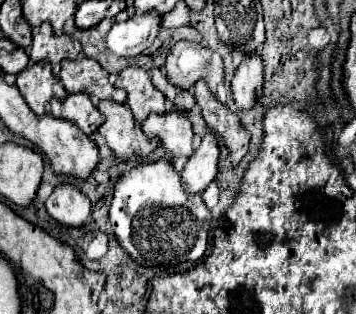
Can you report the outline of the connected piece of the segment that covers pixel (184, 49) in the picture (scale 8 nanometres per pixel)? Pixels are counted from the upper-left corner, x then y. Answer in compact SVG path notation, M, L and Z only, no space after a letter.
M178 42L168 54L166 76L174 86L184 90L194 86L196 80L204 78L208 88L216 92L216 84L224 78L224 66L220 54L212 52L210 48L204 48L196 42Z

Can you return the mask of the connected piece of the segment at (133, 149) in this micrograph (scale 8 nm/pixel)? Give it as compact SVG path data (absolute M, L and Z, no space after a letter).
M102 100L98 104L98 110L106 116L106 122L98 128L98 132L106 138L106 144L114 156L148 156L157 148L158 138L148 139L144 136L142 126L134 120L126 104Z

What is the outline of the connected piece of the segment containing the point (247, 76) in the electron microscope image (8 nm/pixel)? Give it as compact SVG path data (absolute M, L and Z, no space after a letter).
M252 52L244 56L232 78L232 96L236 106L242 110L252 108L262 96L262 82L264 82L262 58L258 52Z

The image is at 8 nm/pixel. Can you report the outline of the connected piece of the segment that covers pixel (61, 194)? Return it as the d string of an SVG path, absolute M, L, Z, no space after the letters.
M62 182L46 200L46 210L60 224L82 226L90 216L90 200L74 184Z

